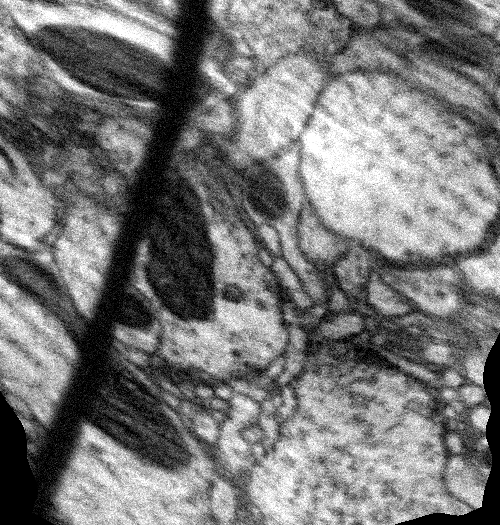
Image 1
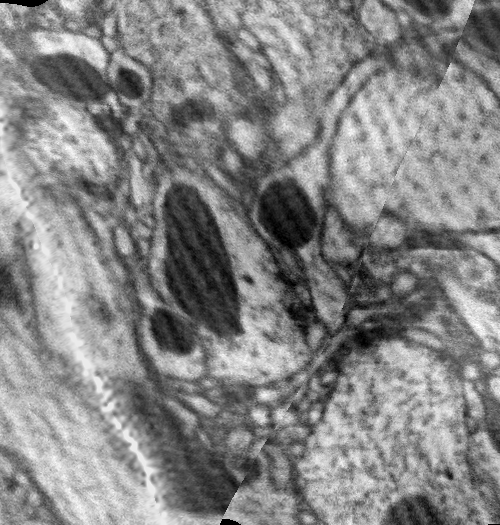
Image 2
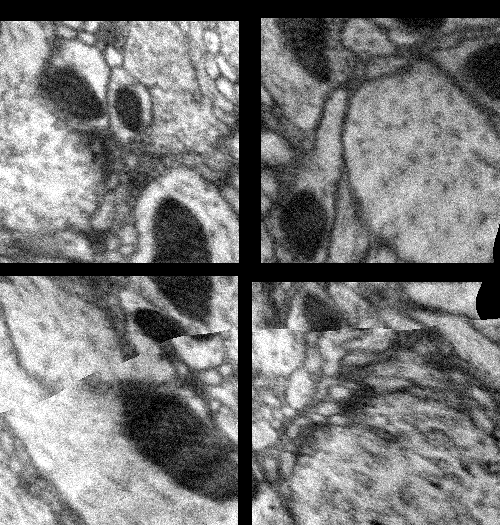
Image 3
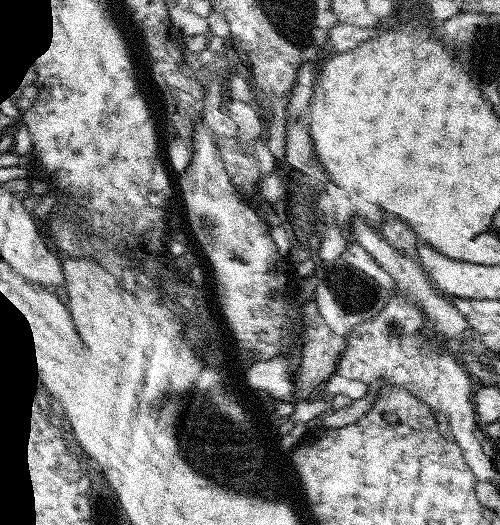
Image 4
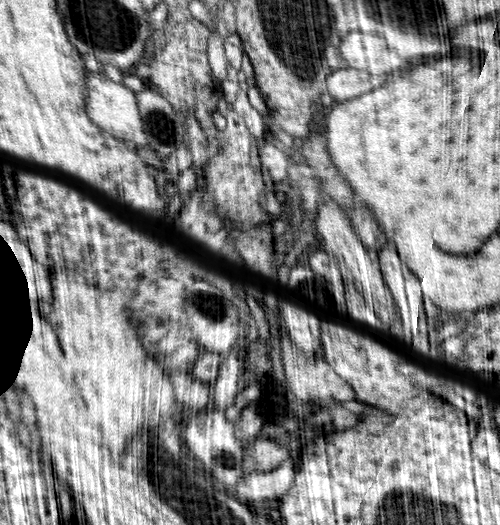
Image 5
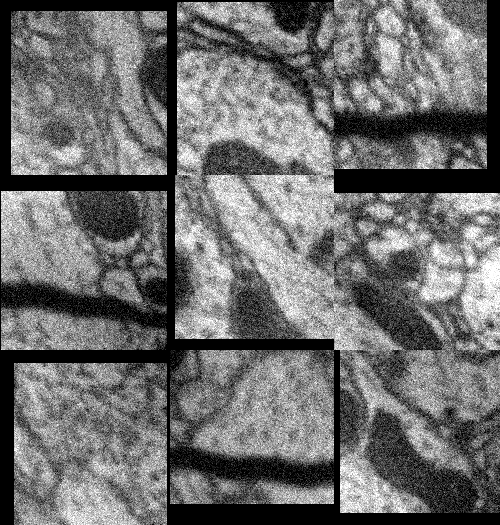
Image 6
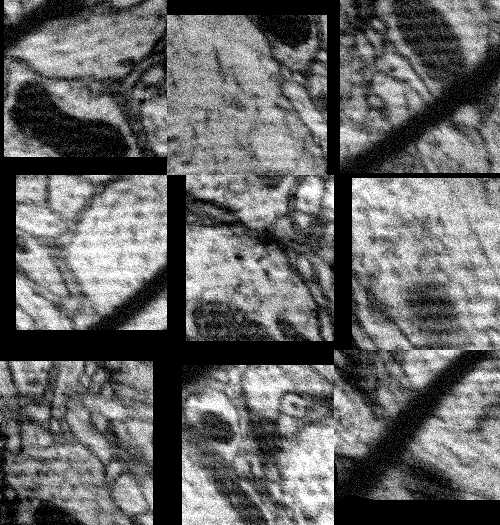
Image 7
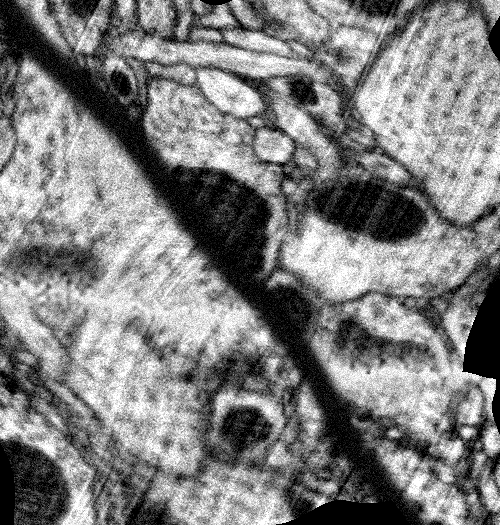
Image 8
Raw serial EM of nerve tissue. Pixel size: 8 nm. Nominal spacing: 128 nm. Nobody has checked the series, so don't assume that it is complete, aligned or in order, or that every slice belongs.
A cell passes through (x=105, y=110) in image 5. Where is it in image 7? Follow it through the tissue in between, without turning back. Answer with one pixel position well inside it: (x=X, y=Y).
(x=298, y=95)

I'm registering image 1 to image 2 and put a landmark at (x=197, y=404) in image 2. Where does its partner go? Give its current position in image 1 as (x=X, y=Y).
(x=157, y=374)

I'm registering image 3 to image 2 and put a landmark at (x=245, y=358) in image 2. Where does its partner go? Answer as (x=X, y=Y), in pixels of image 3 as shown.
(x=258, y=360)

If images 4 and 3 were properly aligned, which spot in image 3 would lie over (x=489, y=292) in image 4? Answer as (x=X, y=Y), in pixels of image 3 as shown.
(x=462, y=308)

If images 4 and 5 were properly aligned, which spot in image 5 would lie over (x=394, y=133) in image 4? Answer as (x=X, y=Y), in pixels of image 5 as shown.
(x=407, y=168)

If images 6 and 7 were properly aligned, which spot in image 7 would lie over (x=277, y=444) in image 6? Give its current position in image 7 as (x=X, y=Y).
(x=138, y=257)

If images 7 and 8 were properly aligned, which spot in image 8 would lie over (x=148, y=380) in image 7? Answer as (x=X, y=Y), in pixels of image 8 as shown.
(x=293, y=40)

